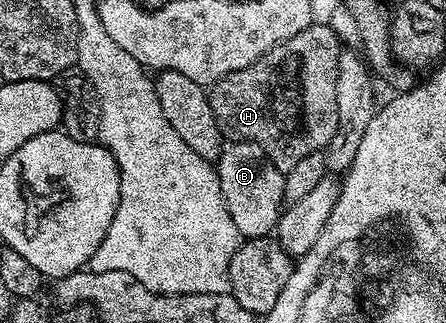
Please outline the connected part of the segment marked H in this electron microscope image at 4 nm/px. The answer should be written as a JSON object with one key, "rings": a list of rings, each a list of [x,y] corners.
{"rings":[[[312,24],[253,60],[249,68],[229,72],[210,87],[213,116],[224,139],[257,144],[284,172],[304,156],[326,151],[333,132],[337,132],[337,60],[341,43],[333,27]]]}

